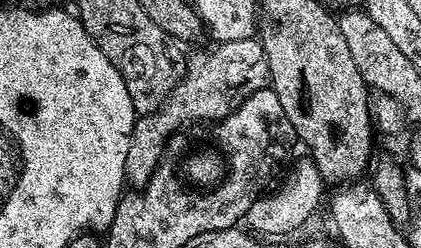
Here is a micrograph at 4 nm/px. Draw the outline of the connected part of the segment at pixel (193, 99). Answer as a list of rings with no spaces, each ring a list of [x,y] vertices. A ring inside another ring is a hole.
[[[258,39],[225,40],[216,43],[214,46],[216,48],[212,52],[195,52],[192,56],[190,53],[185,60],[183,77],[173,91],[169,93],[167,101],[156,112],[151,113],[150,116],[139,116],[136,119],[135,129],[131,135],[129,154],[125,162],[125,170],[127,171],[125,180],[132,189],[142,190],[151,181],[151,176],[160,162],[167,141],[176,132],[187,126],[183,124],[191,124],[194,120],[203,120],[199,122],[224,120],[225,117],[242,104],[245,98],[249,98],[257,90],[268,87],[271,75],[269,74],[267,59],[265,58],[265,50]]]

